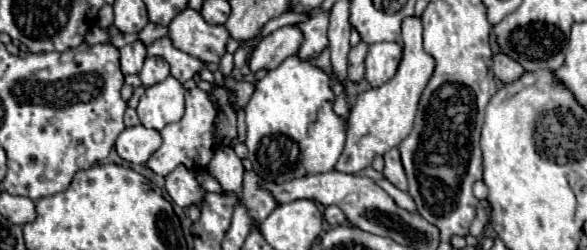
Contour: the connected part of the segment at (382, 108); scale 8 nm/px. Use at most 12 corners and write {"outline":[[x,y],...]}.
{"outline":[[404,20],[404,58],[350,108],[338,172],[356,174],[398,146],[434,60],[422,22]]}

